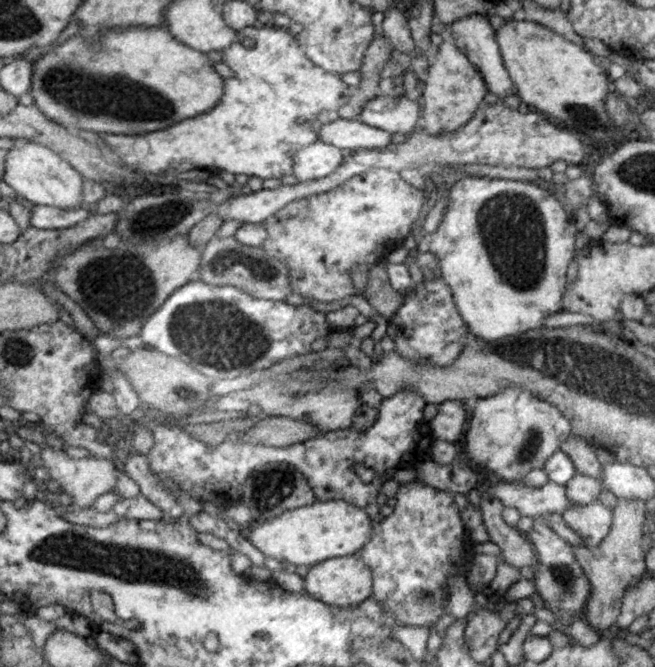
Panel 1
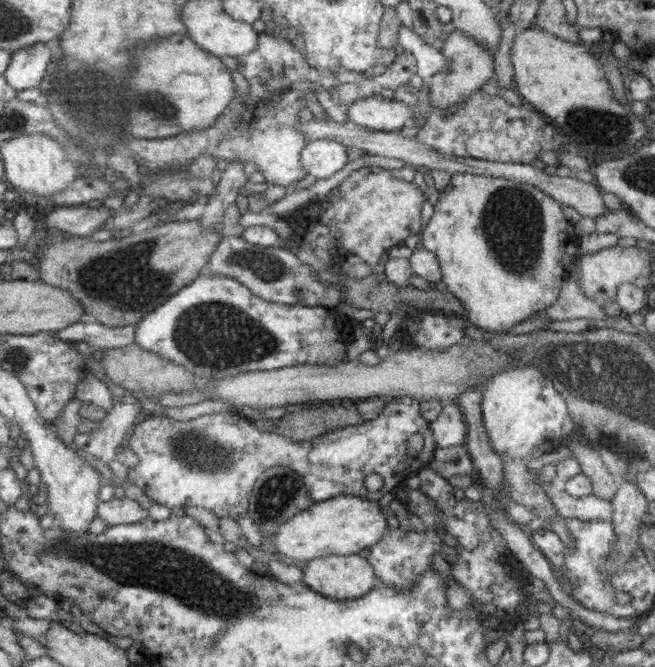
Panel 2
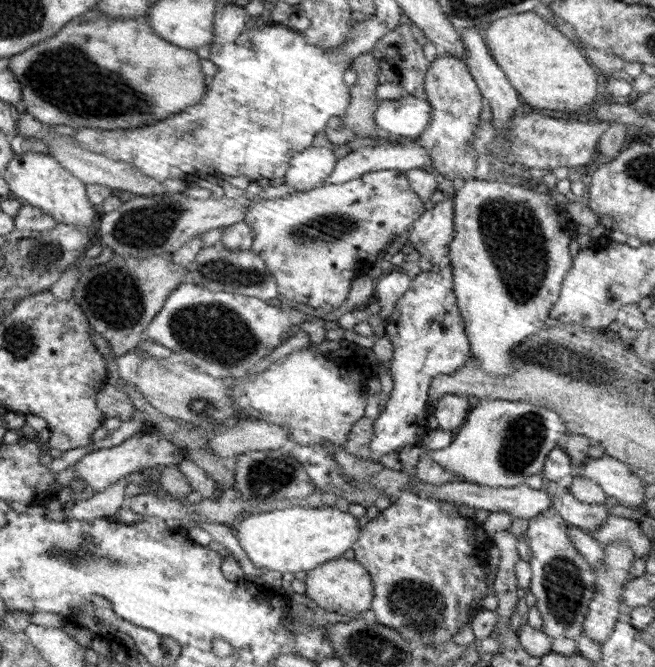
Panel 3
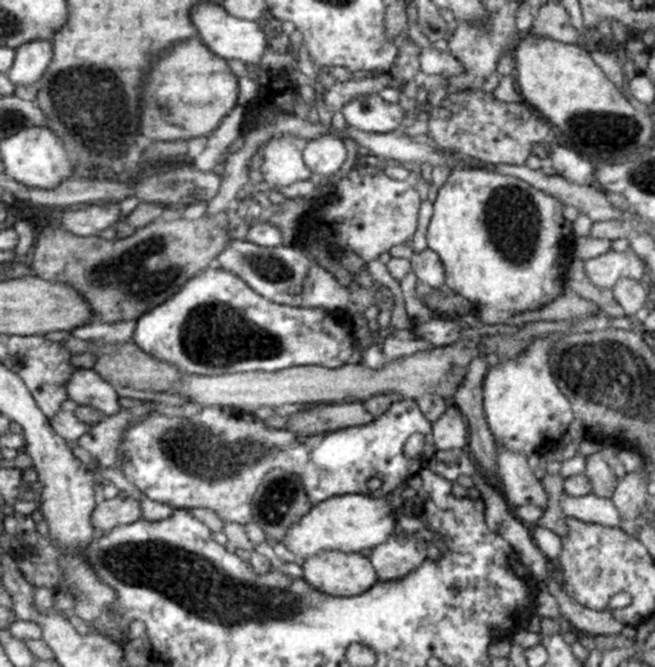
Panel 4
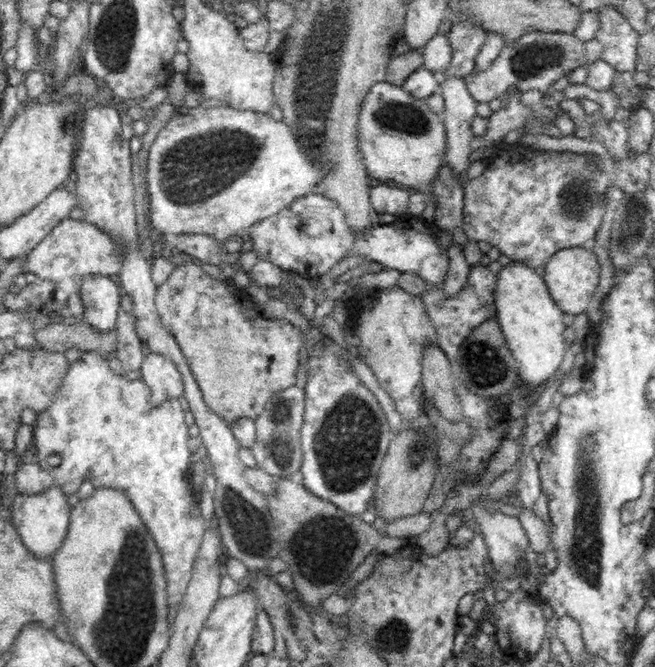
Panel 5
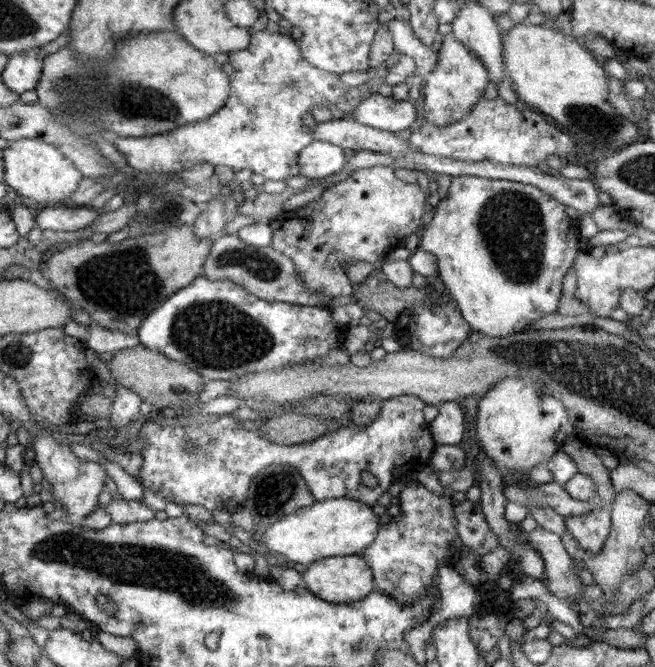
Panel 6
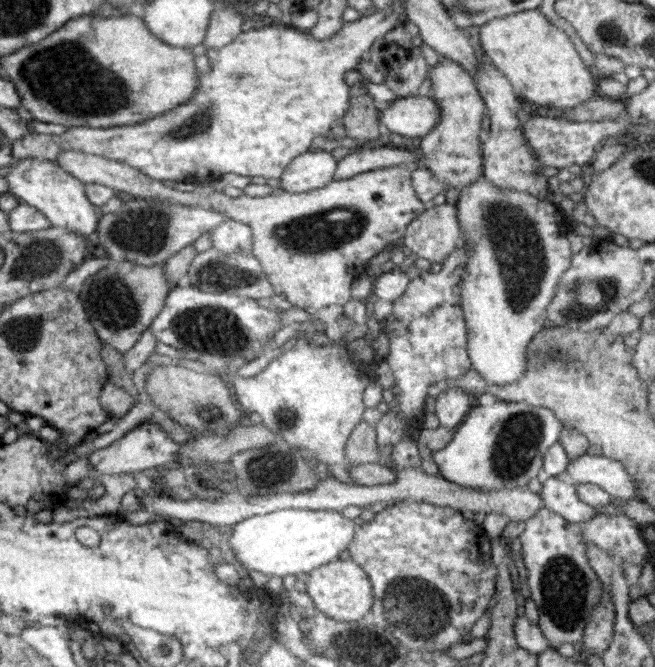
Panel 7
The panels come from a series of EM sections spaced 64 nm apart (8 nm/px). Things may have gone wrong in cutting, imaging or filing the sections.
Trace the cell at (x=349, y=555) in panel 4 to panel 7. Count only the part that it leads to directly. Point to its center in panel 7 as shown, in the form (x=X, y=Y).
(x=341, y=590)

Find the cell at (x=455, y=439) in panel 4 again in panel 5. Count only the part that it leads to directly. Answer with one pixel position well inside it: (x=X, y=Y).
(x=394, y=200)

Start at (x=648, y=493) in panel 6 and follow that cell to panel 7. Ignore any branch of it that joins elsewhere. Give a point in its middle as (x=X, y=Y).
(x=610, y=475)

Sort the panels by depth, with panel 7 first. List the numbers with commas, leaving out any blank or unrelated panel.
7, 3, 5, 1, 6, 2, 4

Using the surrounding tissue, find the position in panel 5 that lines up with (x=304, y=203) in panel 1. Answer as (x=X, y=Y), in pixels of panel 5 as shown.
(x=203, y=379)

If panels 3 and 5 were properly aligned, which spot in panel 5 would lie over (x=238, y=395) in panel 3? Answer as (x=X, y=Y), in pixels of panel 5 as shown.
(x=403, y=411)

